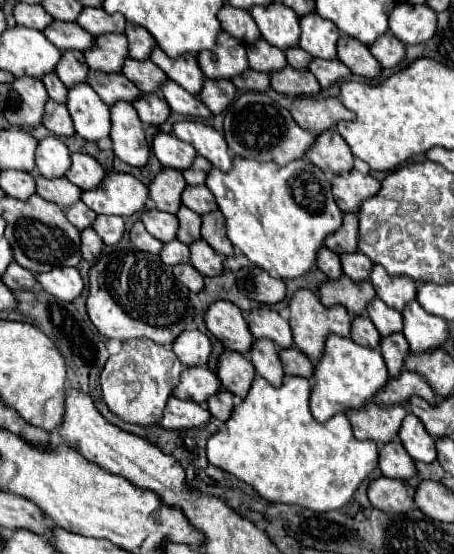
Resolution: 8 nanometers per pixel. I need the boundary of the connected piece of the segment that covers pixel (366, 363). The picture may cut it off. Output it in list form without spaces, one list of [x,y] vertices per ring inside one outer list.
[[[328,334],[322,356],[314,364],[310,388],[310,412],[318,422],[326,422],[330,420],[330,416],[338,412],[346,412],[348,408],[360,408],[372,402],[376,392],[386,386],[386,380],[388,380],[386,364],[378,350],[358,346],[350,338]]]

